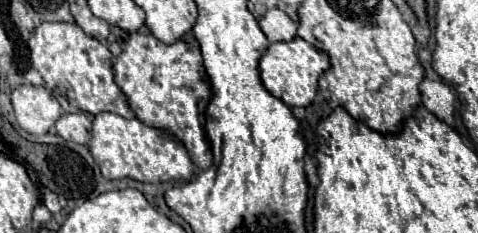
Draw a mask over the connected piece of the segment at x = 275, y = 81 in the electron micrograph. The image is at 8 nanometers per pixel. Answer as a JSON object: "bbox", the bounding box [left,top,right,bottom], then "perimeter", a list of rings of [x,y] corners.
{"bbox":[260,38,328,106],"perimeter":[[[294,38],[290,42],[274,42],[268,46],[266,54],[260,58],[260,76],[264,88],[280,98],[286,106],[308,106],[312,104],[318,90],[318,76],[328,68],[328,56],[308,44],[302,38]]]}

